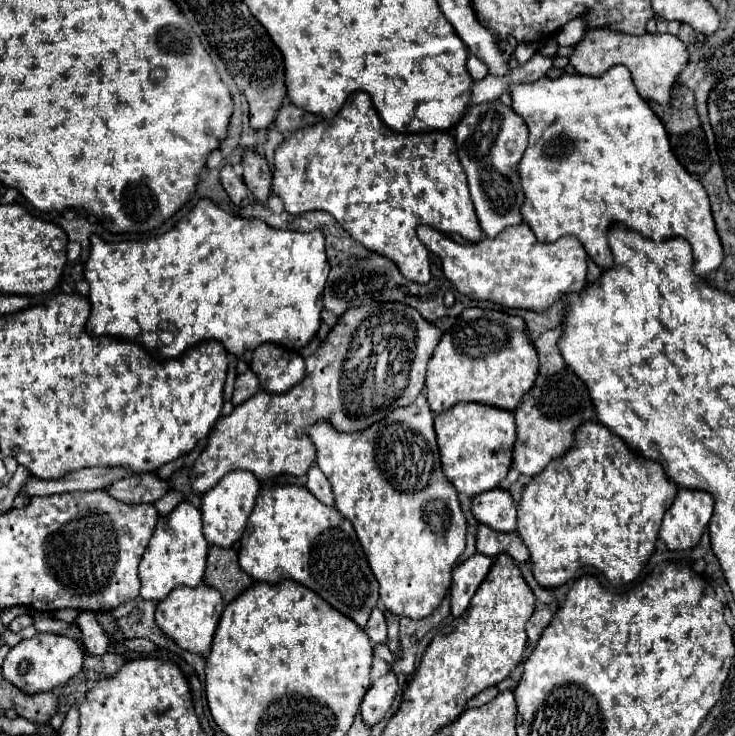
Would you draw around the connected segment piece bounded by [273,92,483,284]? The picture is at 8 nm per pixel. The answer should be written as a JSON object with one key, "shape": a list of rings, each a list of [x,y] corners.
{"shape":[[[365,92],[349,94],[347,102],[331,120],[323,118],[313,126],[295,130],[283,144],[277,146],[273,164],[273,192],[283,200],[289,214],[303,214],[309,210],[325,210],[333,214],[353,240],[363,244],[367,250],[393,260],[401,274],[411,282],[425,284],[431,278],[427,248],[421,244],[415,232],[419,224],[427,224],[439,232],[459,234],[469,242],[481,240],[483,232],[475,216],[465,172],[457,158],[453,132],[393,132],[381,122],[377,110],[373,108],[371,96]]]}

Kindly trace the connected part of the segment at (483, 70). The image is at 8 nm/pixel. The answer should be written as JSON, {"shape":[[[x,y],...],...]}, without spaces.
{"shape":[[[469,56],[466,67],[474,81],[482,80],[488,73],[486,64],[476,56]]]}

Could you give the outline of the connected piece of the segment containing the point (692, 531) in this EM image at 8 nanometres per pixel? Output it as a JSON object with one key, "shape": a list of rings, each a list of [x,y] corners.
{"shape":[[[679,488],[671,508],[663,516],[659,538],[669,550],[687,550],[697,546],[713,516],[713,504],[715,502],[709,492]]]}

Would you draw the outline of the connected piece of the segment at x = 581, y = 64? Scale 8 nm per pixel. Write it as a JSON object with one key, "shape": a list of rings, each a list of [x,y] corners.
{"shape":[[[593,28],[589,30],[581,42],[573,46],[573,54],[569,56],[569,64],[579,72],[587,76],[599,76],[607,68],[615,64],[623,64],[629,68],[633,84],[637,86],[637,92],[645,100],[655,100],[661,104],[669,102],[671,86],[679,82],[679,72],[687,64],[687,48],[685,44],[671,34],[621,34],[619,30],[609,28]]]}

